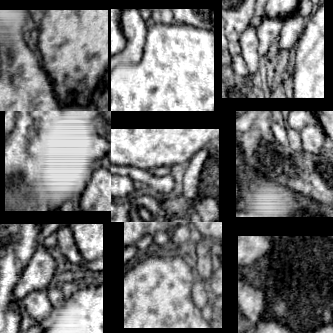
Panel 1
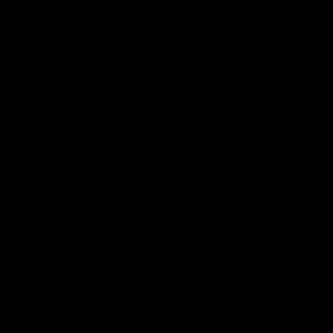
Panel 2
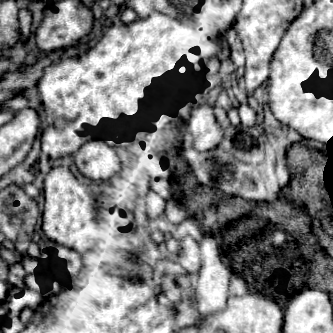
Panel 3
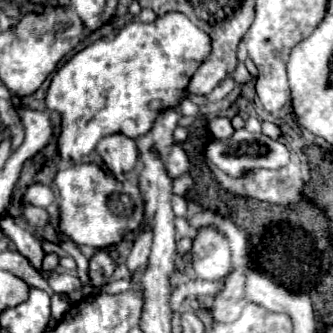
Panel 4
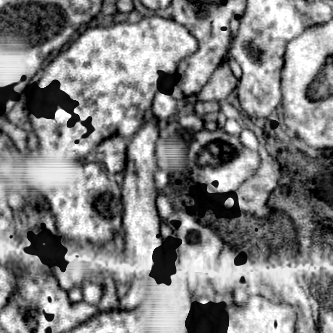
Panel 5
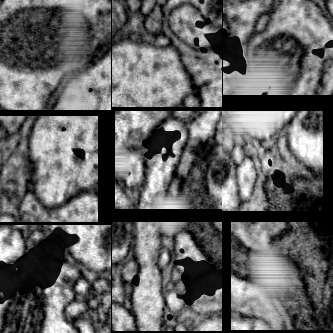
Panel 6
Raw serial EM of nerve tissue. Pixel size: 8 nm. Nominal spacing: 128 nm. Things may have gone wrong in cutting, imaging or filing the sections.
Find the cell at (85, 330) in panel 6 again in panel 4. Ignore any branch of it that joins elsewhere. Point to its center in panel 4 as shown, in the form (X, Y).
(60, 283)

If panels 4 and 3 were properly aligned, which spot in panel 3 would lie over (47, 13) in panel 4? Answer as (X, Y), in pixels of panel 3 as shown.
(13, 17)

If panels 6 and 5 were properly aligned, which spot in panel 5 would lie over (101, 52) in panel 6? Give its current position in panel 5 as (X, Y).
(77, 32)

